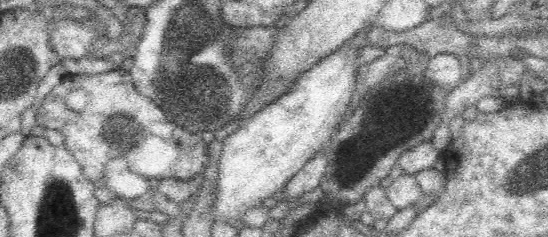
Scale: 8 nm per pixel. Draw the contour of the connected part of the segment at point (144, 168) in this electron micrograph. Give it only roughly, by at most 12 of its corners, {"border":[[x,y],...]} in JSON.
{"border":[[130,71],[67,73],[36,124],[97,182],[204,172],[207,138],[165,118]]}

